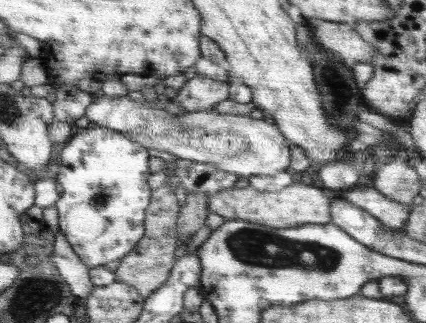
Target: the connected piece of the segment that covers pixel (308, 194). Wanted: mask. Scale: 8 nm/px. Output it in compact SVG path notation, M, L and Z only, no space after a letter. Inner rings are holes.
M294 182L284 189L273 192L258 191L251 187L231 187L210 194L208 199L209 211L224 217L225 220L246 220L274 229L331 223L330 198L324 196L324 190L300 182Z

